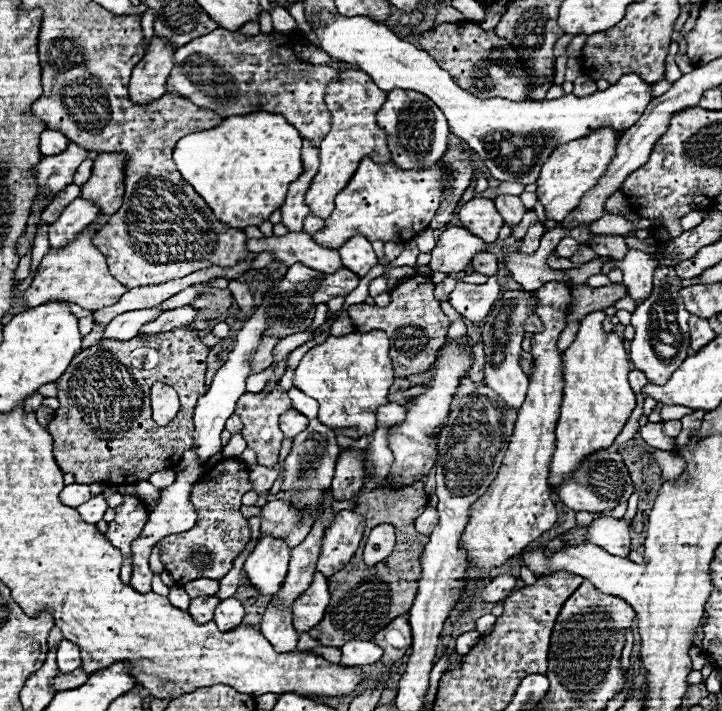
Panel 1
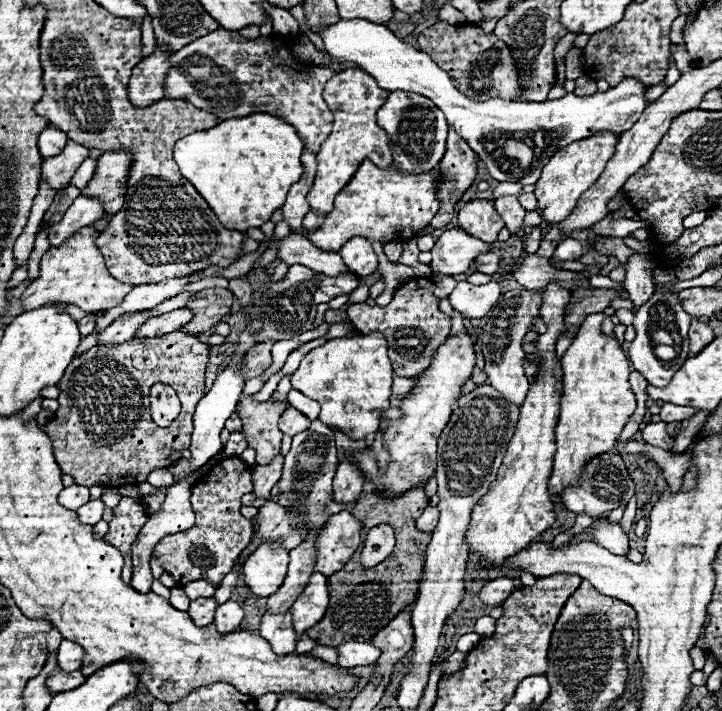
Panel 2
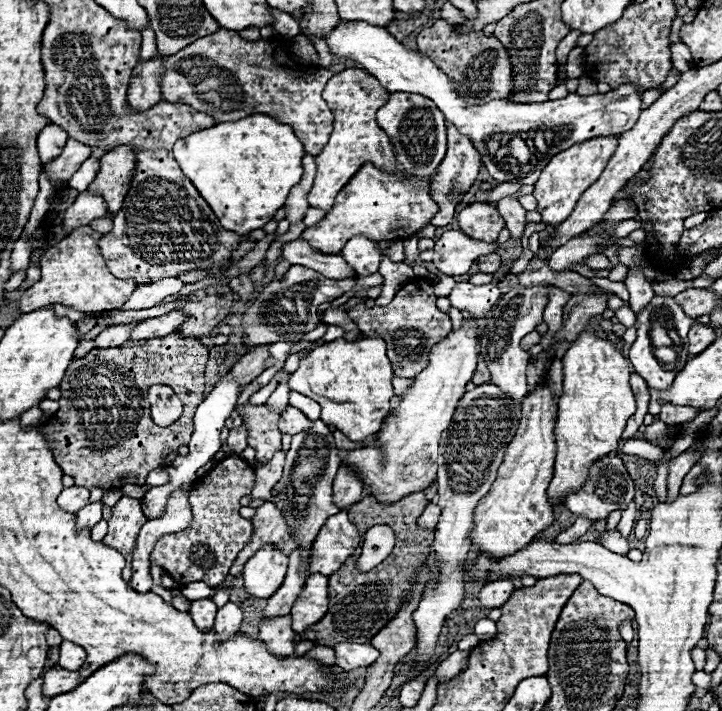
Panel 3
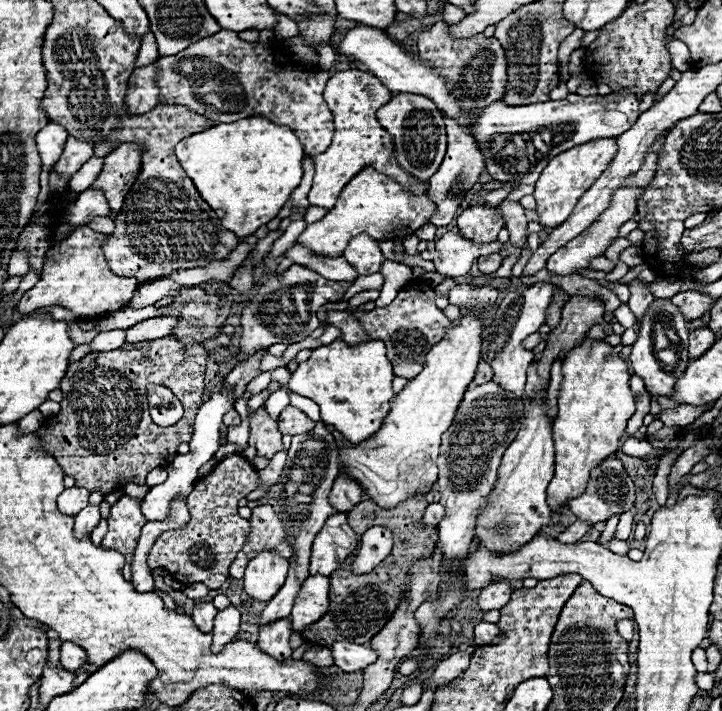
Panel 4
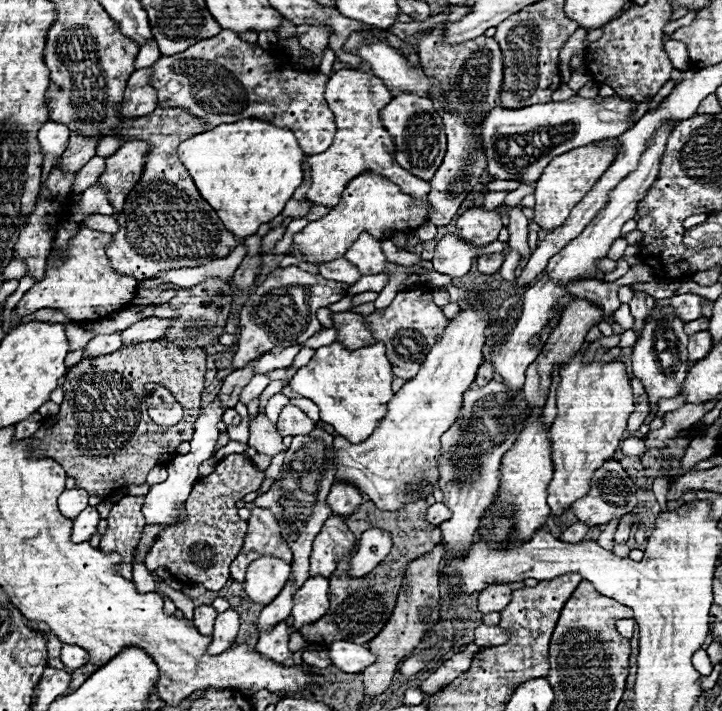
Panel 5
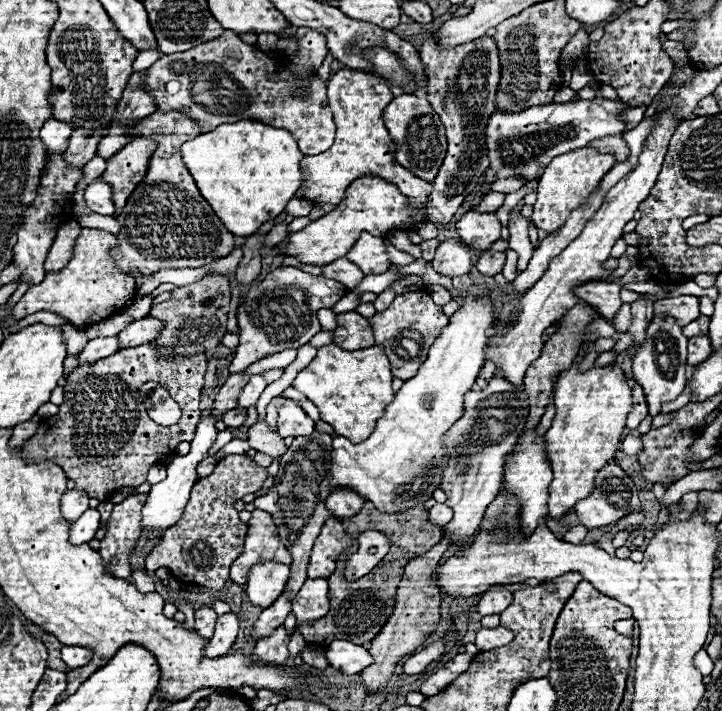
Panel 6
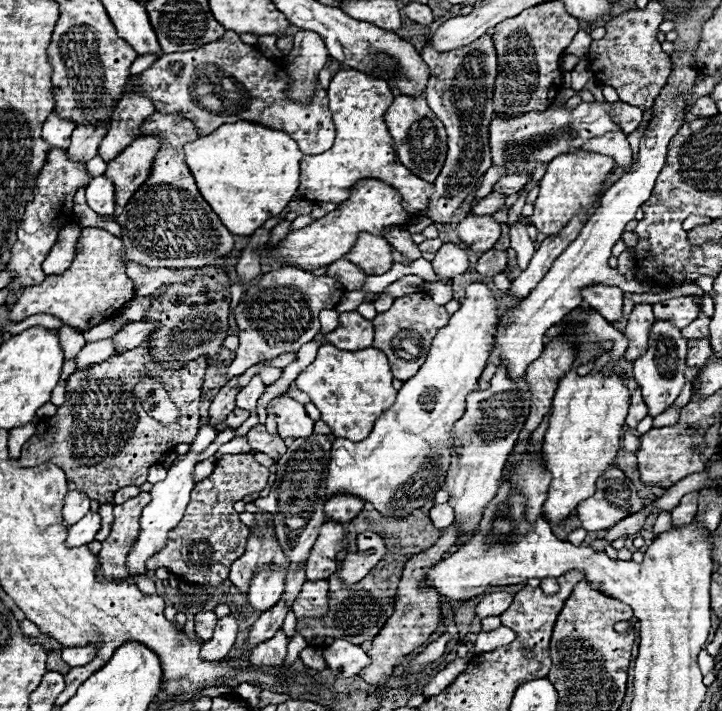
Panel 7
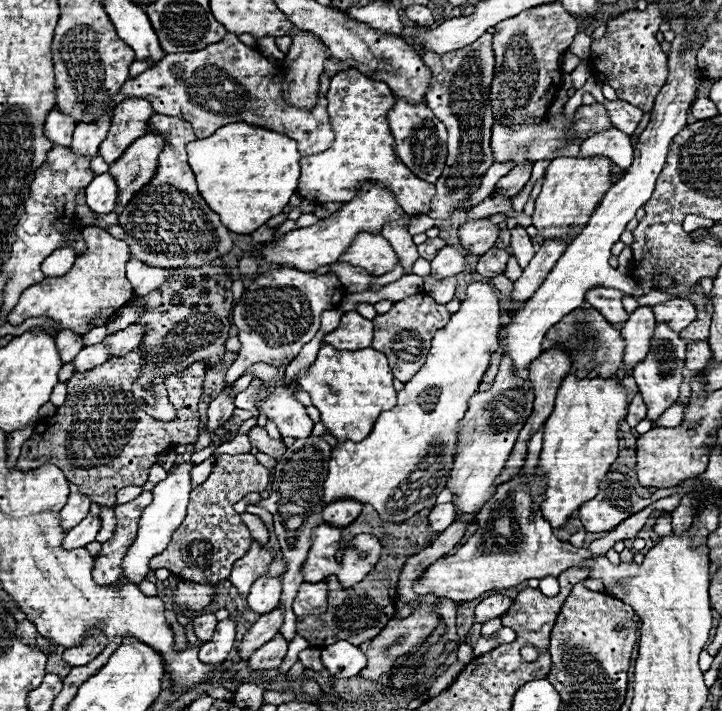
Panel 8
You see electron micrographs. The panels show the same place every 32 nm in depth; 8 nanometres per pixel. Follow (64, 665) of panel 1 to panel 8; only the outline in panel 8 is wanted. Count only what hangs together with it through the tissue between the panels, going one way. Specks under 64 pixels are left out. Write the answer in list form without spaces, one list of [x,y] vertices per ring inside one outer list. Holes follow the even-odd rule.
[[[96,628],[96,632],[90,634],[90,636],[86,636],[76,648],[68,648],[62,658],[64,658],[68,664],[72,664],[72,666],[84,666],[84,664],[88,664],[90,660],[94,660],[94,658],[104,650],[106,644],[108,644],[106,634]]]

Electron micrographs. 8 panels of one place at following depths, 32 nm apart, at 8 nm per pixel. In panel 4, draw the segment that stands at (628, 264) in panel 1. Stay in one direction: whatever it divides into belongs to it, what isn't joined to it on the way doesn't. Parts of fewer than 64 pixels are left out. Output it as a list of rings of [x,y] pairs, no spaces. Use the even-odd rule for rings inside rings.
[[[634,280],[634,282],[630,282],[628,284],[628,288],[630,288],[630,292],[632,292],[632,298],[630,298],[630,302],[628,302],[628,306],[630,306],[630,310],[634,312],[634,316],[636,316],[636,330],[638,330],[638,326],[640,326],[640,318],[644,316],[644,312],[652,306],[652,300],[654,300],[654,296],[648,292],[648,288],[646,288],[646,284],[644,282],[640,282],[640,280]]]

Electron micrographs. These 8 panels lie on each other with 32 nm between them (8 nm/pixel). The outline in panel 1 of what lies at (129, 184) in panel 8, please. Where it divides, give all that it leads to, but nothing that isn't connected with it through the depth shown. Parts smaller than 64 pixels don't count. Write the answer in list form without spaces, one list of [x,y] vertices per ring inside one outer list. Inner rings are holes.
[[[122,152],[100,154],[94,160],[90,180],[82,186],[82,196],[86,200],[94,200],[106,216],[120,210],[124,196],[124,166],[126,156]]]

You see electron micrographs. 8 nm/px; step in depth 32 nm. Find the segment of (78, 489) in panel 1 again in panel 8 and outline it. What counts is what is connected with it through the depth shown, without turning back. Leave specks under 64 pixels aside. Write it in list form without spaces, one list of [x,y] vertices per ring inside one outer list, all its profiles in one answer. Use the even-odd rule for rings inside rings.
[[[70,494],[66,506],[60,510],[60,526],[64,532],[68,532],[68,528],[74,528],[76,524],[80,524],[80,520],[84,520],[88,516],[90,510],[90,500],[88,496],[82,494]]]

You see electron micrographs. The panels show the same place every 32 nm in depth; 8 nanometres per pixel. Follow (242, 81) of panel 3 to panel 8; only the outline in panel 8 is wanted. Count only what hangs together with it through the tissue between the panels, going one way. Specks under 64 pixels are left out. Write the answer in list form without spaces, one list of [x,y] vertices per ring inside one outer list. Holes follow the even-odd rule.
[[[228,32],[222,42],[210,44],[200,52],[168,54],[154,68],[126,80],[120,92],[106,100],[108,108],[116,108],[124,98],[144,98],[156,114],[178,116],[192,124],[198,138],[212,136],[218,128],[234,122],[246,122],[266,130],[280,132],[298,142],[302,156],[320,154],[332,144],[332,126],[326,112],[326,98],[320,94],[314,110],[298,110],[284,102],[280,88],[284,82],[282,68],[268,62],[256,48],[250,48]]]

